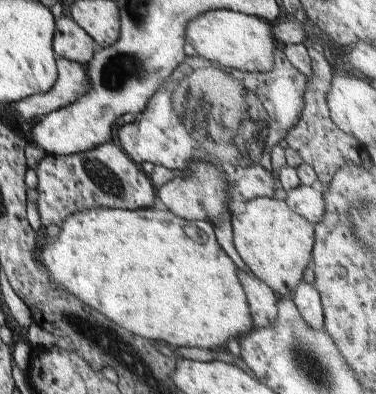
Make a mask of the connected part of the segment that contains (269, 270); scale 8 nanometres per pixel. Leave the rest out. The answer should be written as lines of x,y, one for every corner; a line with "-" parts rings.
262,196
234,207
231,224
233,242
242,261
278,297
290,298
308,267
315,242
315,224
299,216
285,201

